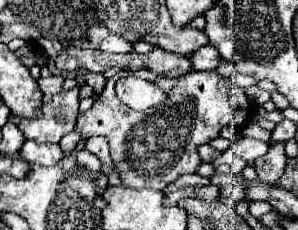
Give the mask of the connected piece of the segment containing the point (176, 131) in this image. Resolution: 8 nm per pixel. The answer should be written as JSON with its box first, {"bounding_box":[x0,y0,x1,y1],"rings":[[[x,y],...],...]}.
{"bounding_box":[75,70,251,190],"rings":[[[137,70],[131,74],[161,84],[161,88],[169,92],[169,104],[145,112],[125,108],[115,94],[115,82],[123,78],[123,72],[117,72],[107,80],[103,94],[93,108],[79,114],[75,126],[83,138],[105,136],[109,140],[111,158],[115,160],[121,182],[129,188],[165,190],[177,176],[193,174],[199,166],[197,146],[221,136],[221,130],[233,122],[233,116],[239,108],[251,108],[247,94],[241,88],[235,88],[231,80],[225,80],[215,70],[189,72],[179,78],[157,76],[149,70]]]}

